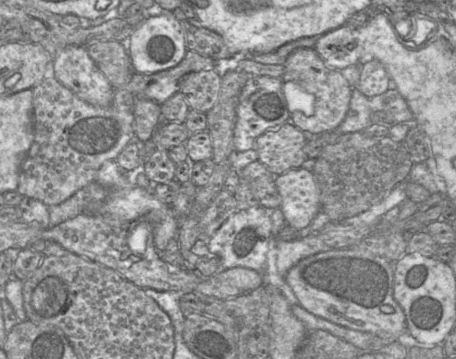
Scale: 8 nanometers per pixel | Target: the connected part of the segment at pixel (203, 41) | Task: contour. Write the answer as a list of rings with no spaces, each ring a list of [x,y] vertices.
[[[176,16],[175,18],[180,22],[185,33],[186,48],[197,52],[200,55],[211,57],[214,60],[220,60],[229,58],[232,56],[228,47],[226,46],[223,38],[214,31],[211,31],[204,27],[201,22],[195,19],[180,20]]]

